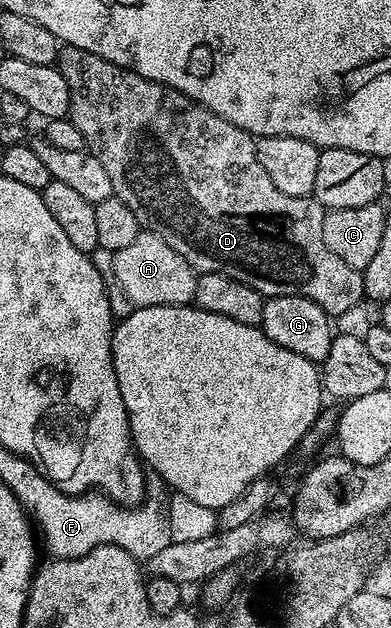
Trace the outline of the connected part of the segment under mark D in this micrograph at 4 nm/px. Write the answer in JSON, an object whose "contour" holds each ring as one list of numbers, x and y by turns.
{"contour":[[64,45,60,49,57,69,61,72,61,76,65,76,65,84,69,84,71,122,77,124,77,129,81,131,84,147,90,150,93,156,97,156,97,160,101,160,105,172,109,175,109,180,113,180,114,197,129,204,129,212,133,212,133,216,137,216,140,227,147,232,157,231,165,240,165,244,169,244,181,256,185,256,185,260,194,270,197,272,215,271,229,276,233,280,241,280,241,284,249,284,249,288,253,288,258,294,267,298,277,296,308,298,313,300,313,304,317,304,328,316,346,312,348,308,358,306,364,301,362,273,349,268,349,264,345,264,345,260,333,256,333,252,329,252,329,248,325,248,325,236,321,236,324,206,320,202,316,202,314,197,285,196,285,192,273,188,273,180,269,180,265,168,261,168,261,164,257,161,255,138,252,134,237,128,237,124,229,124,229,120,217,116,209,108,205,108,189,96,185,96,165,84,149,80,137,72,126,70,123,66,113,64,93,52,85,52,76,46]]}

